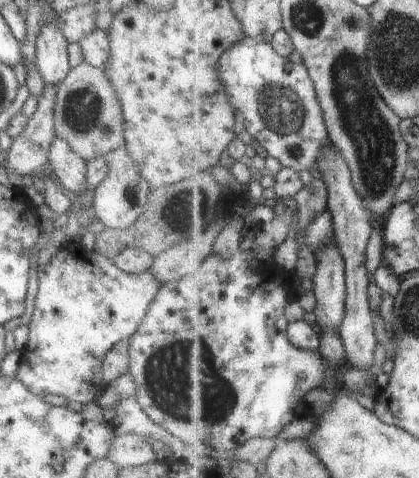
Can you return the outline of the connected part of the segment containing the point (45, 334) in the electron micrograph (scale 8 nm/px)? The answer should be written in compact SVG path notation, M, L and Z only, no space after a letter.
M71 242L67 248L59 248L57 254L52 257L51 261L47 265L40 265L39 271L39 287L37 287L37 297L35 297L35 310L31 315L31 321L29 321L29 340L25 343L25 347L19 351L21 355L19 357L19 371L17 371L16 379L21 381L25 387L32 391L33 394L44 396L47 394L63 396L70 401L76 401L87 405L88 403L96 402L97 397L107 389L108 385L103 382L102 379L102 362L105 355L119 343L128 341L139 328L139 325L143 322L145 315L147 314L149 305L153 302L161 284L149 271L138 275L128 275L123 271L120 271L111 260L105 257L99 256L95 251L88 250L80 243Z

